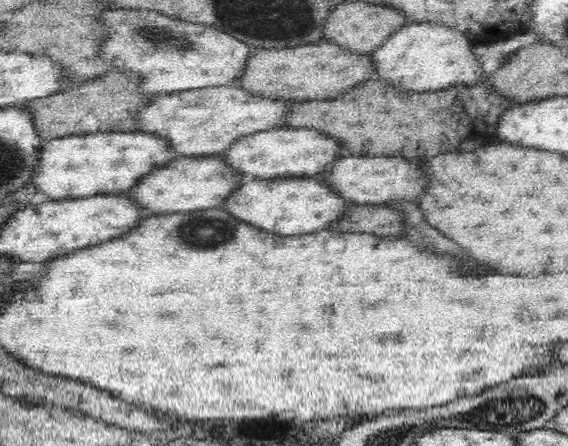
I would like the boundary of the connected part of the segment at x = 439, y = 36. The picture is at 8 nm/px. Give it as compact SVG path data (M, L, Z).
M409 23L388 39L387 45L374 51L378 78L388 80L400 90L435 92L458 84L476 85L486 76L478 53L474 53L477 43L464 32L448 25Z

